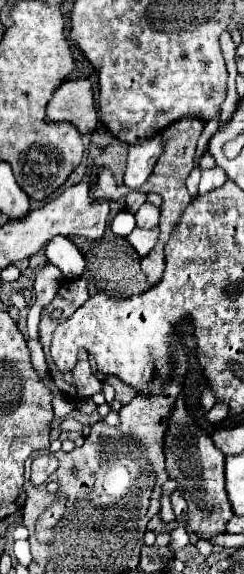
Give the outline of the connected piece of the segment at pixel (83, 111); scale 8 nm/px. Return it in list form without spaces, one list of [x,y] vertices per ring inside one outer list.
[[[88,78],[64,82],[48,102],[46,120],[50,124],[72,122],[80,134],[92,134],[98,128],[98,114],[94,108],[92,82]]]

